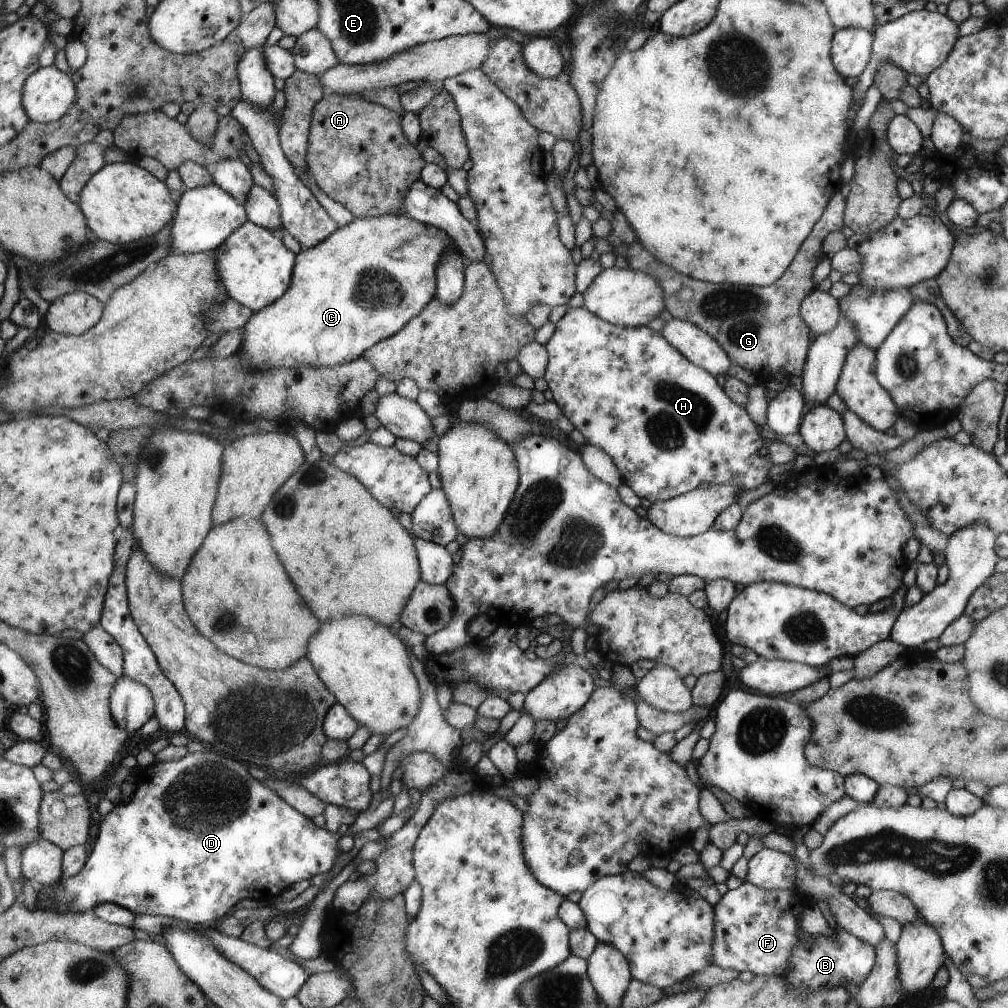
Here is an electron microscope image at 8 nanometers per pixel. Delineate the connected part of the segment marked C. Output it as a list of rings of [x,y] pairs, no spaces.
[[[398,214],[354,218],[352,222],[295,258],[288,291],[269,306],[253,313],[243,327],[241,348],[236,352],[249,368],[336,366],[368,351],[373,344],[396,335],[436,296],[437,262],[445,252],[458,252],[447,232]]]

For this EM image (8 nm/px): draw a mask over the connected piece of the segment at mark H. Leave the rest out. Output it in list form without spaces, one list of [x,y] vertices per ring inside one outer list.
[[[583,306],[580,308],[571,308],[559,318],[554,325],[553,334],[543,343],[546,349],[548,362],[543,374],[543,380],[547,383],[549,391],[553,394],[553,402],[557,405],[561,414],[569,419],[573,427],[579,431],[586,443],[601,448],[605,454],[609,454],[613,464],[621,476],[622,483],[631,488],[631,491],[639,498],[647,499],[650,503],[664,502],[681,494],[693,491],[701,483],[709,484],[731,484],[739,490],[756,489],[766,482],[766,475],[773,467],[773,462],[757,454],[761,448],[763,438],[759,434],[760,427],[749,418],[747,412],[735,401],[727,396],[724,390],[721,390],[715,382],[712,374],[704,369],[693,365],[691,361],[683,356],[677,349],[673,348],[665,341],[660,332],[649,330],[647,326],[615,326],[609,324],[597,316],[593,316],[589,310]]]

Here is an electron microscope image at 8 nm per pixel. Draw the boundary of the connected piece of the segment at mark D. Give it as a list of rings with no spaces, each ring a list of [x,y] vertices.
[[[204,750],[194,753],[187,752],[177,760],[153,762],[139,772],[137,780],[129,802],[117,803],[115,808],[100,823],[96,842],[83,870],[74,877],[61,879],[59,884],[43,888],[35,900],[35,912],[41,910],[42,912],[59,912],[61,914],[84,913],[86,910],[93,910],[101,903],[115,903],[125,907],[134,915],[161,915],[179,921],[187,921],[193,925],[209,926],[211,920],[225,916],[229,912],[229,908],[239,900],[250,898],[251,900],[270,903],[289,887],[306,883],[314,875],[324,874],[332,868],[338,855],[341,854],[338,849],[340,835],[337,832],[328,832],[324,827],[315,826],[311,819],[296,812],[291,805],[283,801],[271,789],[266,788],[260,781],[249,778],[245,766],[239,764],[239,761],[227,760],[215,752]]]

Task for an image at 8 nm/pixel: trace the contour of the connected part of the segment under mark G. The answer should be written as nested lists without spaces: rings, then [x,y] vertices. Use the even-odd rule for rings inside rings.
[[[835,192],[824,213],[813,224],[808,239],[801,244],[795,259],[789,264],[787,271],[775,280],[775,283],[765,287],[731,286],[731,284],[709,284],[693,280],[675,272],[673,268],[655,260],[649,252],[637,242],[633,230],[625,216],[618,209],[607,214],[610,231],[604,238],[611,246],[611,253],[615,256],[621,254],[627,260],[628,269],[639,270],[649,274],[664,292],[664,309],[671,317],[688,321],[707,333],[709,337],[724,349],[729,357],[730,364],[751,372],[755,376],[757,385],[764,385],[773,379],[776,372],[785,376],[801,376],[805,360],[807,359],[807,346],[809,346],[809,331],[805,322],[799,318],[799,304],[815,289],[812,282],[812,273],[815,266],[824,258],[821,248],[824,240],[833,231],[841,231],[844,227],[844,209],[847,199],[841,192]],[[681,287],[691,289],[691,298],[679,300],[677,292]]]

